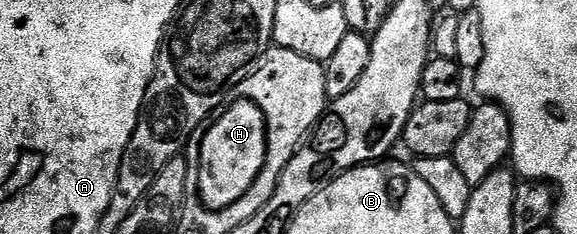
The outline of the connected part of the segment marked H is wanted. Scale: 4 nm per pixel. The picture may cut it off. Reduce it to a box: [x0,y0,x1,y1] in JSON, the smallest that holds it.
[199,98,266,210]

